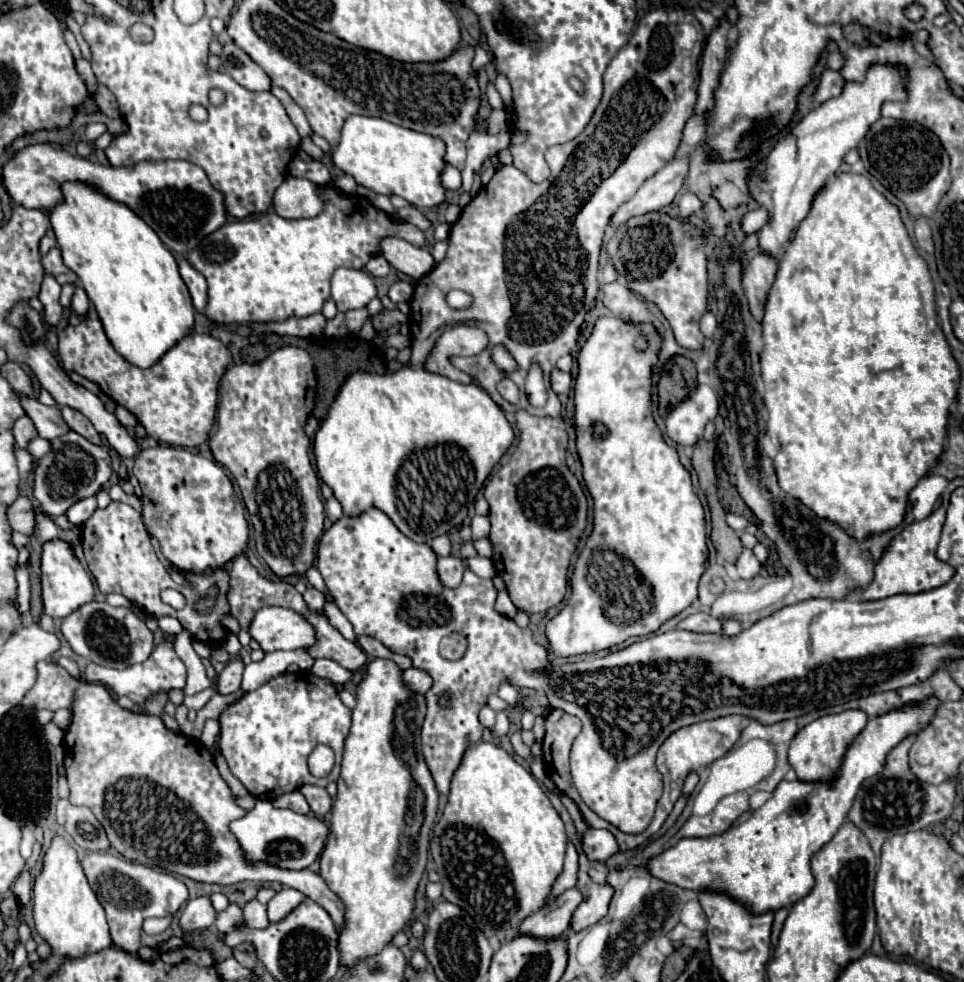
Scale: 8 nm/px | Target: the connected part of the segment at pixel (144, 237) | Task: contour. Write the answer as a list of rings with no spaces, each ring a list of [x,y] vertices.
[[[64,183],[62,193],[64,201],[52,209],[50,223],[64,263],[78,275],[78,281],[94,303],[114,349],[118,349],[118,353],[122,353],[122,357],[126,357],[134,367],[148,369],[150,365],[156,365],[182,337],[190,335],[194,327],[196,311],[188,287],[178,273],[174,255],[138,215],[134,215],[126,205],[104,197],[94,187],[84,183]]]

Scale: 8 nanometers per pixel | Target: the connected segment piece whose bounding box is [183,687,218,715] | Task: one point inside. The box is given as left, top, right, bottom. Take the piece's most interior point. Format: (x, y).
(196, 702)

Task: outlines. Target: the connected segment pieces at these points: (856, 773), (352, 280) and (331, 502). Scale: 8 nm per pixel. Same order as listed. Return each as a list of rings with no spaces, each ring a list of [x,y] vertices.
[[[926,697],[924,701],[916,701],[868,719],[866,727],[848,745],[834,779],[814,783],[798,779],[782,781],[774,789],[772,797],[744,823],[718,837],[712,837],[710,841],[680,839],[678,845],[648,859],[644,867],[652,877],[684,889],[726,891],[754,913],[794,905],[814,887],[810,859],[842,827],[862,781],[878,775],[884,769],[890,749],[928,725],[938,705],[938,697]]]
[[[338,267],[332,275],[332,299],[338,311],[362,309],[376,297],[376,285],[364,269]]]
[[[332,495],[328,501],[326,501],[326,511],[328,511],[328,517],[330,517],[330,521],[336,521],[336,519],[340,519],[340,517],[344,515],[340,501],[338,501],[334,495]]]

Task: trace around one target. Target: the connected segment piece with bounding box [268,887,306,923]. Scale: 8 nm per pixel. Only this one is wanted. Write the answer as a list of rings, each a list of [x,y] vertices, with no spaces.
[[[282,889],[282,891],[278,891],[276,895],[274,895],[274,899],[268,903],[268,919],[270,919],[270,923],[276,923],[276,921],[280,921],[282,917],[286,917],[296,905],[300,905],[302,901],[304,901],[306,897],[300,893],[300,891],[296,891],[296,889]]]

